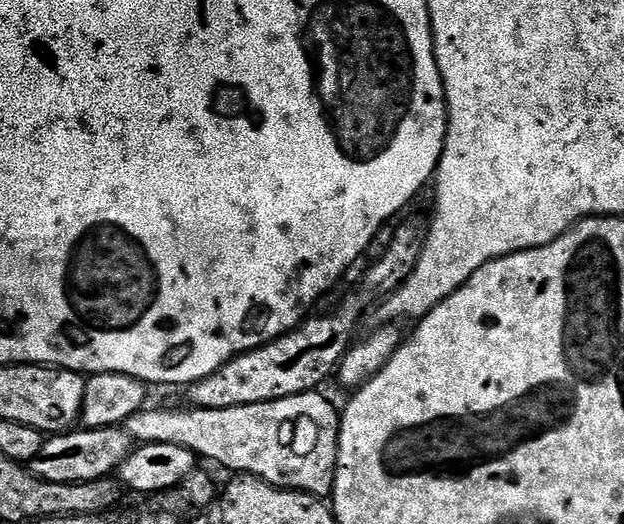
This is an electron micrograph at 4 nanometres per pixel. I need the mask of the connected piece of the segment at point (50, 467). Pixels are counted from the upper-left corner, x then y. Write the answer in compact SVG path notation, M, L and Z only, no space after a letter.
M80 428L80 433L68 431L46 438L41 451L29 463L31 474L42 481L53 483L77 483L110 477L131 454L133 442L126 428L89 429Z

